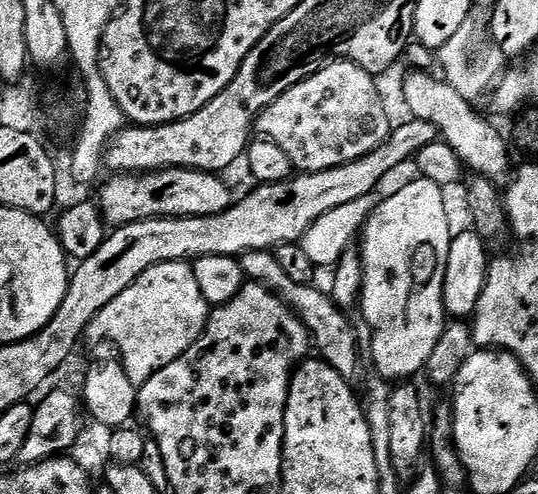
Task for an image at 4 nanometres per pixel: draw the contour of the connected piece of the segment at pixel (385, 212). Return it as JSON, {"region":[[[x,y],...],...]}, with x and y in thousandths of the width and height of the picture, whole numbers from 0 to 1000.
{"region":[[[777,356],[771,368],[747,377],[727,401],[712,399],[690,429],[669,468],[673,518],[673,593],[669,630],[680,642],[695,690],[684,706],[695,723],[699,757],[716,769],[762,769],[768,757],[786,755],[803,709],[829,670],[833,638],[822,593],[827,543],[833,532],[836,478],[831,433],[825,431],[822,379],[803,364]]]}

